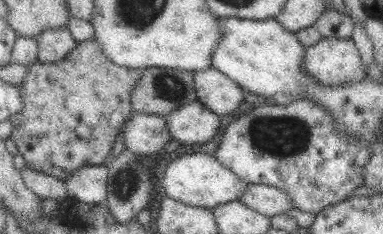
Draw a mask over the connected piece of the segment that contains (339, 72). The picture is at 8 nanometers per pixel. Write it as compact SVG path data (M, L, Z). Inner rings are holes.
M323 37L304 50L300 67L320 84L334 86L366 79L352 39Z

